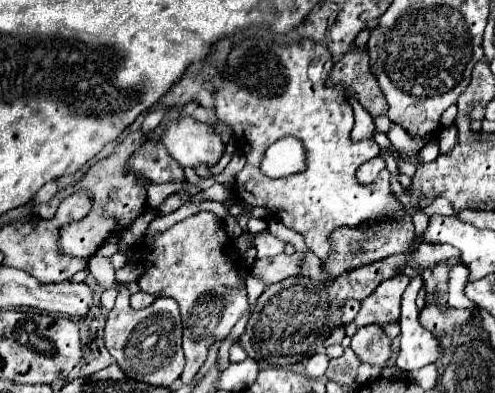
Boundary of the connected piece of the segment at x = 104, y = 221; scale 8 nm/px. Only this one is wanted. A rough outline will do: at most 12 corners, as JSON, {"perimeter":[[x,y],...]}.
{"perimeter":[[129,134],[73,190],[93,192],[89,216],[61,226],[65,254],[91,258],[107,232],[147,208],[147,190],[123,170],[145,142]]}

